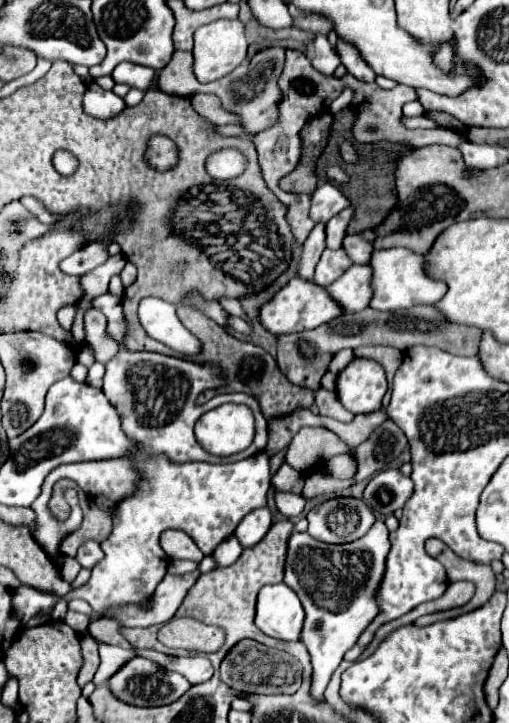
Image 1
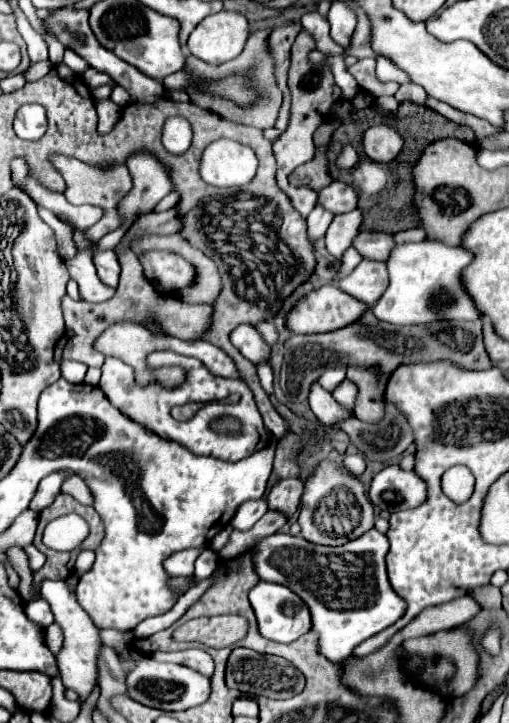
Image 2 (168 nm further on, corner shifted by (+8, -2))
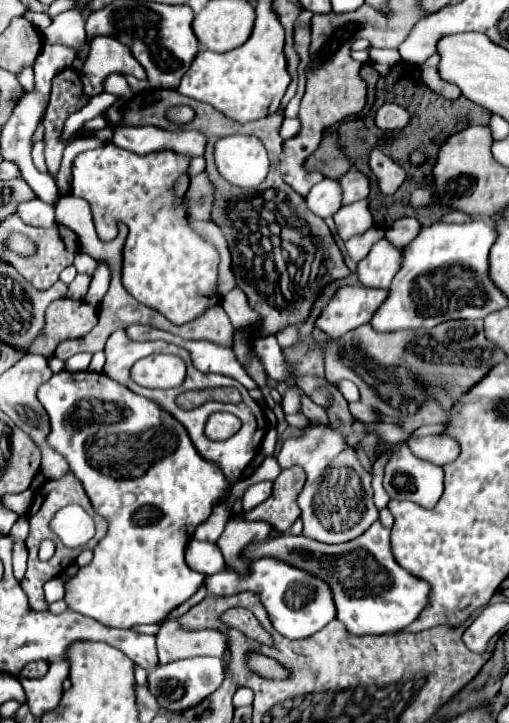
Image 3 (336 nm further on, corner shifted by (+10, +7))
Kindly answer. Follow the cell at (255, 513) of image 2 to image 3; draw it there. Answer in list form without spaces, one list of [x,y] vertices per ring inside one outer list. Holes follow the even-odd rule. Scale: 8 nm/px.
[[[261,481],[261,483],[251,485],[251,487],[245,491],[243,499],[241,499],[243,511],[247,513],[247,511],[251,511],[253,507],[257,507],[259,503],[263,503],[263,501],[271,495],[271,487],[273,487],[271,481]]]

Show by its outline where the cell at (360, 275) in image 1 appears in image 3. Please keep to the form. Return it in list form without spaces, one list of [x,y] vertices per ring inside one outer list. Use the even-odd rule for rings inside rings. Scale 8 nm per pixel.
[[[381,239],[371,247],[369,255],[357,263],[357,277],[365,287],[387,289],[399,263],[401,263],[401,249]]]

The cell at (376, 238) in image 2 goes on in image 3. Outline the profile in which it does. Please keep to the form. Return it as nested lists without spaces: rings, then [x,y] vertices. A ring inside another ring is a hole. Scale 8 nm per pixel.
[[[403,217],[397,219],[393,225],[389,225],[385,229],[385,241],[389,241],[393,247],[405,247],[407,243],[411,243],[419,231],[419,223],[413,217]]]

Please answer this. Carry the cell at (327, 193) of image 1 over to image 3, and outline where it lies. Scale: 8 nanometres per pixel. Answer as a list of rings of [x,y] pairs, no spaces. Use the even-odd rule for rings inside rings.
[[[351,169],[349,173],[345,173],[343,177],[337,179],[339,185],[341,185],[341,193],[343,193],[343,205],[349,205],[349,203],[355,203],[359,199],[367,199],[369,195],[369,179]]]

